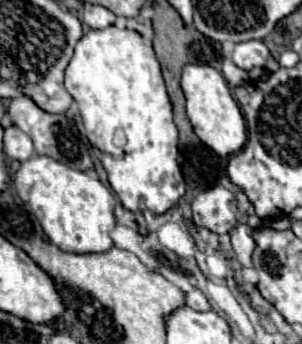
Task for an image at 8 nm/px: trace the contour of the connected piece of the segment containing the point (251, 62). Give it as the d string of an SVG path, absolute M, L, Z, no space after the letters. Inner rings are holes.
M244 41L238 43L234 49L234 63L244 71L250 71L254 67L266 67L268 57L270 51L262 41Z

